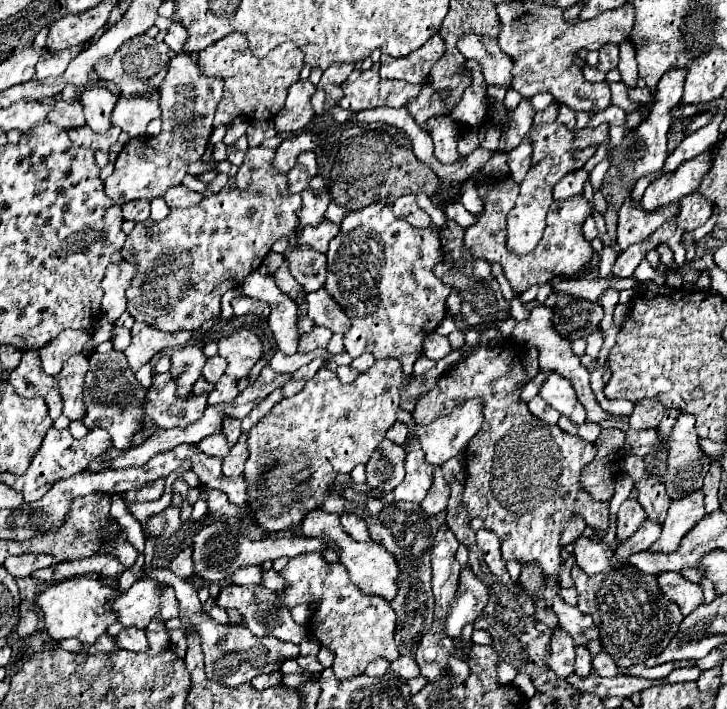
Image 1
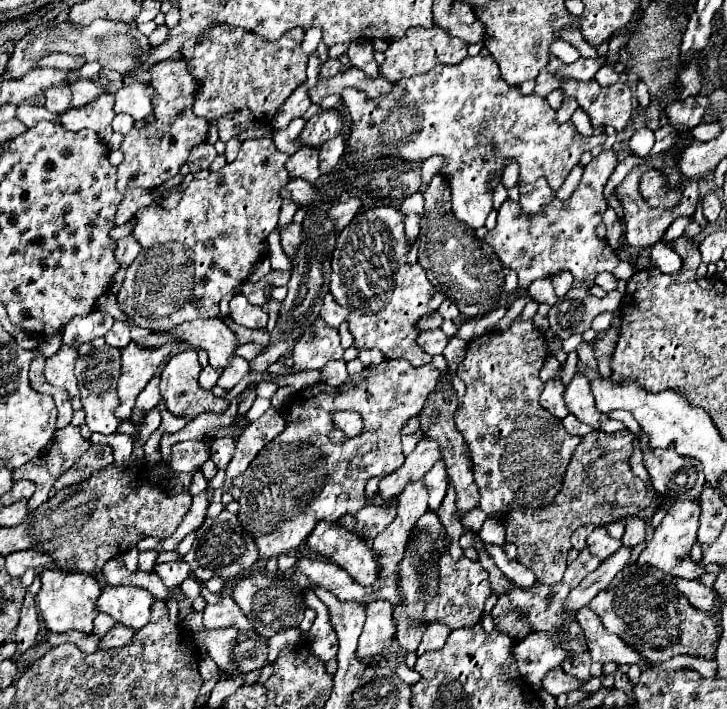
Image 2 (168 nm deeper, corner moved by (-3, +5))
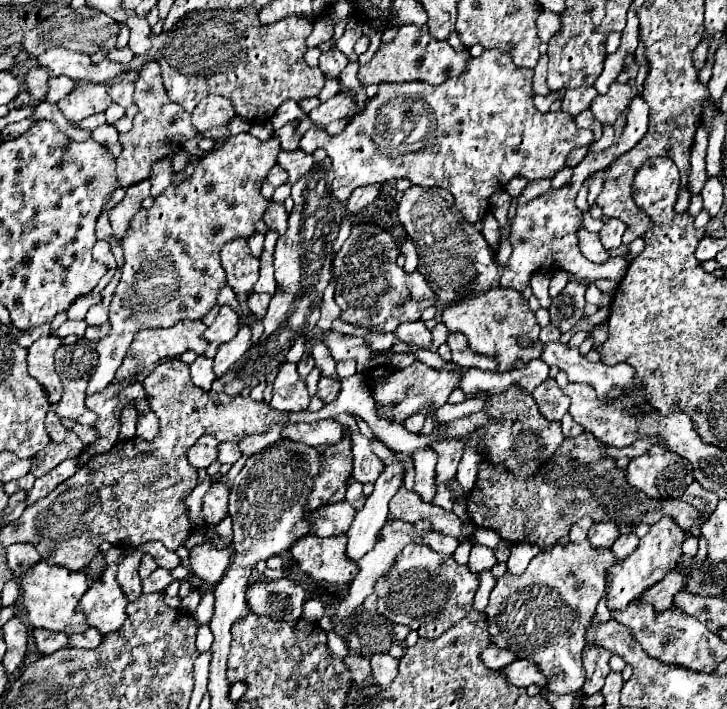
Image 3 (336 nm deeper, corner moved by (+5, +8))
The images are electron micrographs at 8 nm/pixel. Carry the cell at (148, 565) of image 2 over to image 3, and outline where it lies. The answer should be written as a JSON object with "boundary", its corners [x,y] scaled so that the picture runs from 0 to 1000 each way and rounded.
{"boundary":[[[198,783],[198,788],[193,791],[193,817],[201,817],[206,814],[212,805],[215,805],[215,788],[209,783]]]}

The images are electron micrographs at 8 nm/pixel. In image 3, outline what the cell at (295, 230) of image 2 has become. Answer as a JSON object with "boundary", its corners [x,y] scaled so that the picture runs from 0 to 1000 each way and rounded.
{"boundary":[[[369,283],[369,292],[363,298],[360,312],[369,317],[369,323],[377,323],[377,326],[382,326],[388,331],[393,326],[393,317],[396,317],[396,298],[391,295],[388,286]]]}

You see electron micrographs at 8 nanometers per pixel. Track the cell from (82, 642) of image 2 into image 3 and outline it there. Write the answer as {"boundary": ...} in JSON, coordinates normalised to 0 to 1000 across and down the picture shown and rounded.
{"boundary":[[[47,887],[44,890],[50,913],[58,924],[69,924],[85,913],[91,913],[94,907],[94,896],[88,893],[74,893],[74,890],[63,890],[63,887]]]}

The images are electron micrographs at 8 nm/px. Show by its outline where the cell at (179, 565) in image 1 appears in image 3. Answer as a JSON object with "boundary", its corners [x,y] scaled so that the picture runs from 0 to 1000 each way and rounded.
{"boundary":[[[217,800],[217,805],[195,819],[195,836],[212,836],[212,834],[226,834],[231,828],[231,822],[237,822],[237,811],[234,805]]]}

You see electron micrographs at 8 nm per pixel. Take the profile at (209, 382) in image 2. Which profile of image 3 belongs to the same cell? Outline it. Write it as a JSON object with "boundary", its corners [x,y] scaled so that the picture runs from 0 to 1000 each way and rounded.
{"boundary":[[[272,504],[264,515],[261,515],[261,523],[264,523],[264,540],[270,546],[275,546],[278,551],[289,551],[289,543],[292,537],[297,535],[294,523],[292,523],[292,506],[283,506],[283,504]]]}

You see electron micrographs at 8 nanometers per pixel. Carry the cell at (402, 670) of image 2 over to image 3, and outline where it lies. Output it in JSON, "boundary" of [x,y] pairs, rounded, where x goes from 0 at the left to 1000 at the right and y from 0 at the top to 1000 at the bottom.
{"boundary":[[[517,921],[512,924],[512,952],[514,952],[514,963],[523,969],[531,969],[547,949],[547,932],[536,924],[525,924]]]}

